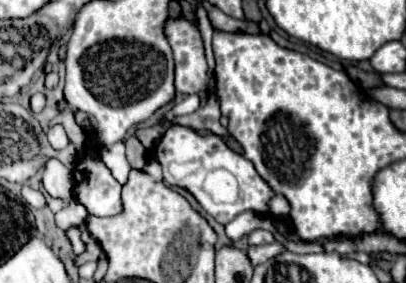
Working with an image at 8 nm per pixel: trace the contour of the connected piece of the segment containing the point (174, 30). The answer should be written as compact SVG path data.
M185 18L167 20L165 34L175 56L175 88L181 94L199 94L209 88L209 66L205 62L199 28Z

